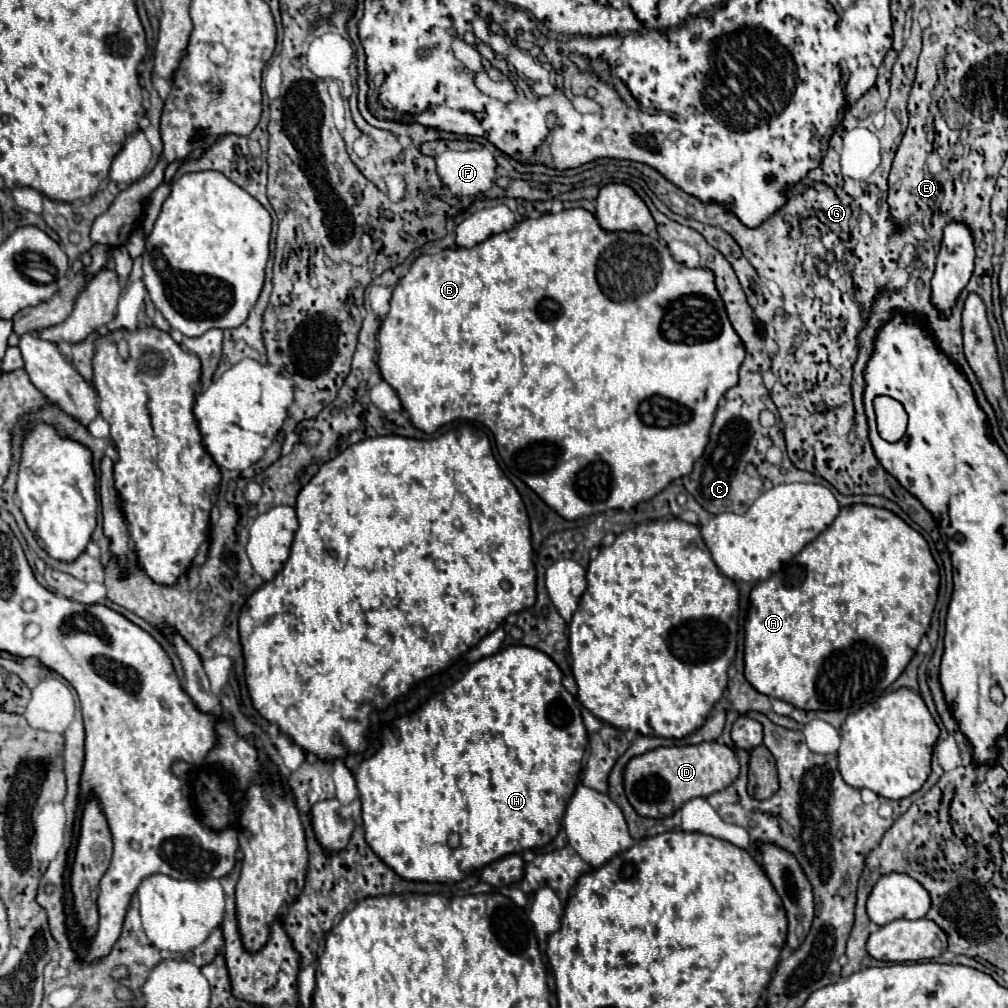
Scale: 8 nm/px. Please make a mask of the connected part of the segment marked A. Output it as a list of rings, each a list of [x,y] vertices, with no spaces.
[[[855,504],[841,508],[833,524],[817,540],[809,542],[785,568],[775,572],[769,580],[759,582],[751,590],[751,606],[749,606],[749,616],[745,622],[745,678],[747,682],[759,690],[761,694],[769,698],[779,698],[785,700],[801,710],[847,710],[847,712],[857,712],[865,704],[871,704],[877,700],[905,670],[909,660],[913,658],[921,636],[927,632],[931,614],[937,602],[937,592],[939,592],[939,566],[935,564],[927,540],[913,530],[907,522],[903,522],[897,514],[885,508],[869,506],[869,504]]]

